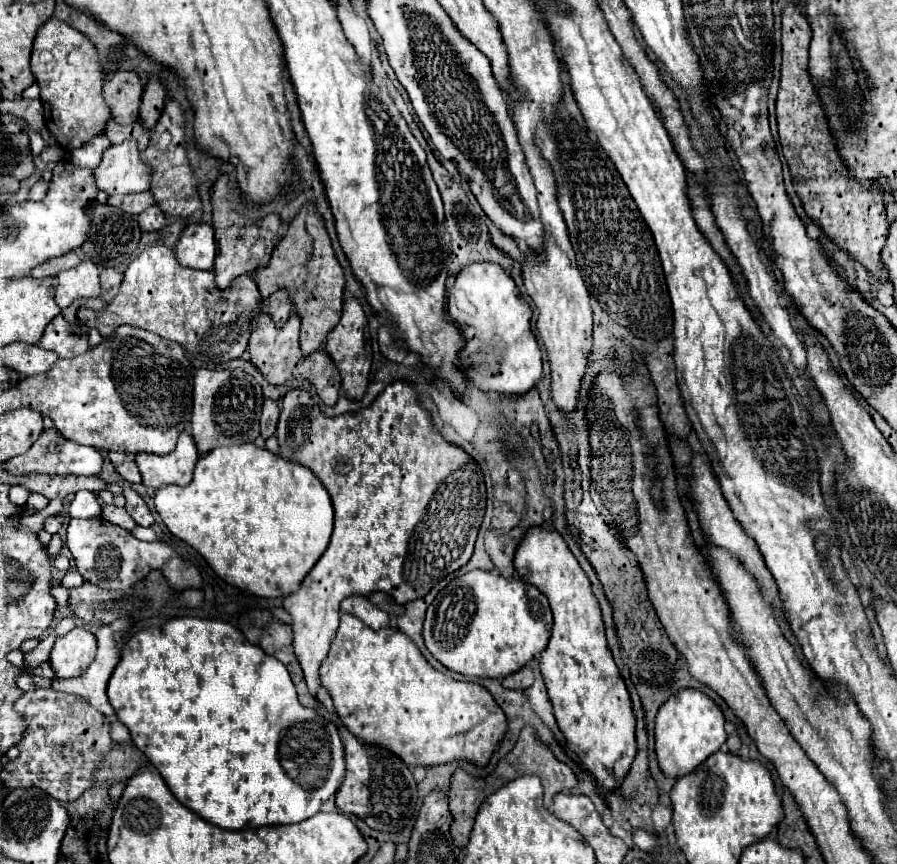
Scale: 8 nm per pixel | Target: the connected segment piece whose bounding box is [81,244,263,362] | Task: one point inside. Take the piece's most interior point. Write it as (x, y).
(158, 294)

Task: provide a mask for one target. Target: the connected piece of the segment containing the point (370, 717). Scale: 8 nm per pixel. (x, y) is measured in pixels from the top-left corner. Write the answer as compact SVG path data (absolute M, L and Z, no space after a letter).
M347 612L341 614L339 620L341 622L331 642L329 656L323 660L319 674L323 688L333 698L341 722L351 728L359 740L381 746L385 744L385 748L395 752L409 766L435 766L455 758L465 758L479 766L489 762L495 744L507 730L507 718L485 686L461 682L435 670L419 648L411 644L411 640L407 640L407 636L403 636L403 632L397 628L385 626L381 630L373 630L357 616Z

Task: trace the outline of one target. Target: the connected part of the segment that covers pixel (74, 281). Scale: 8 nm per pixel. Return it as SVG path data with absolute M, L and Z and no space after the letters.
M83 260L79 266L59 272L59 286L55 290L55 302L59 308L67 308L81 296L99 296L99 270L91 260Z

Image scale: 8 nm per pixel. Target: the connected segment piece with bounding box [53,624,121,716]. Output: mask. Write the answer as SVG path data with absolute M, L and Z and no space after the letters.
M103 624L95 636L97 636L99 650L97 650L93 664L83 672L83 676L69 678L69 680L55 678L53 686L57 690L81 696L105 716L113 716L115 712L107 700L107 682L115 666L119 664L119 656L121 656L119 642L115 640L115 632L109 624Z

